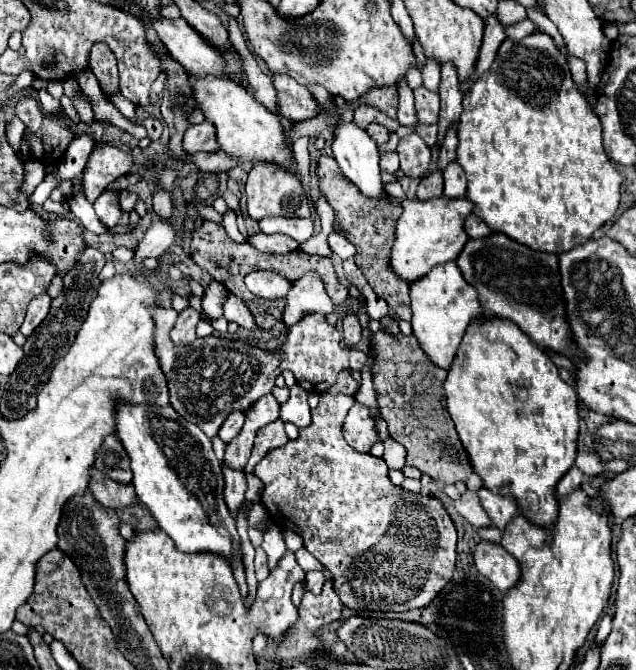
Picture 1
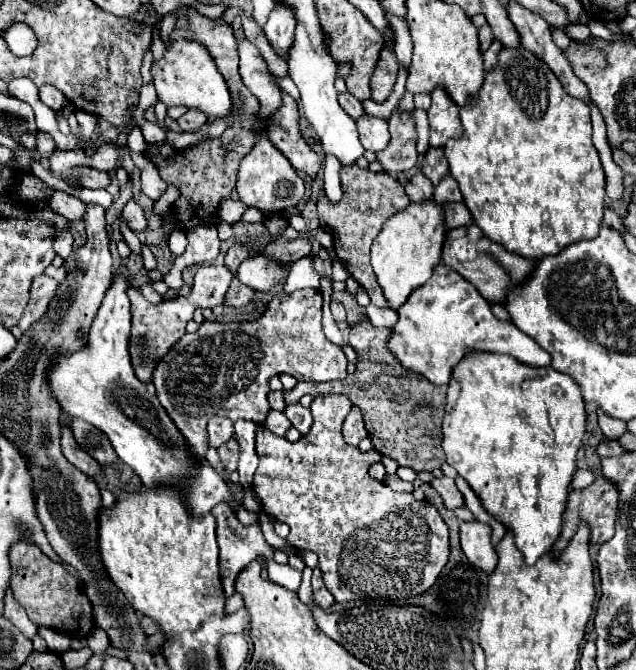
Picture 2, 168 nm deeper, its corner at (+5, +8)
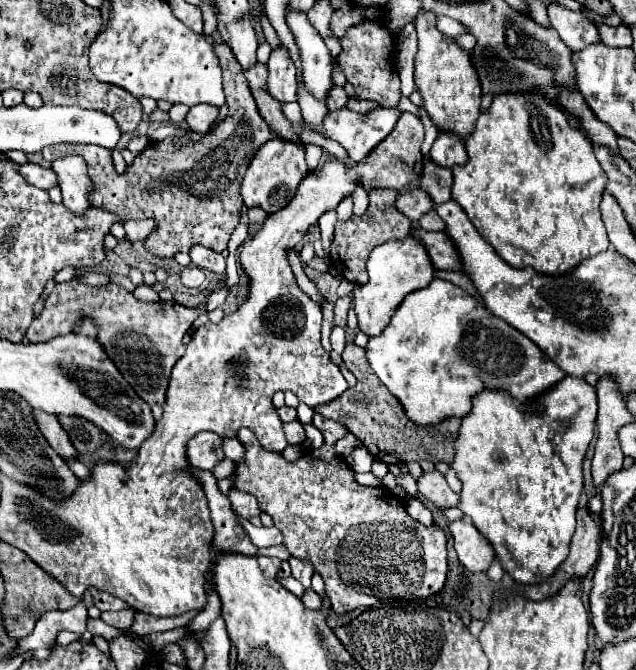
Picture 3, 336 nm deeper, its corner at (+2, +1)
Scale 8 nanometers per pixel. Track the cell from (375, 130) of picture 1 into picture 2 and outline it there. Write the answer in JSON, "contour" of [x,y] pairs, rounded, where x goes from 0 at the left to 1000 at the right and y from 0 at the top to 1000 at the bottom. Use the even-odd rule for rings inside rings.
{"contour":[[[536,139],[533,142],[533,154],[536,154],[536,160],[539,160],[539,166],[549,172],[549,175],[555,175],[555,178],[561,178],[561,175],[568,175],[574,166],[571,166],[571,160],[568,160],[568,151],[561,151],[552,139]]]}

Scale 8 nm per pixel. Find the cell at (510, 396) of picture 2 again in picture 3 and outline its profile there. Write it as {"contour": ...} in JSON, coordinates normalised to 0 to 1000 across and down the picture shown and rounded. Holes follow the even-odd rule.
{"contour":[[[890,561],[887,567],[881,567],[865,582],[858,582],[858,585],[852,585],[843,594],[833,594],[827,600],[808,597],[808,591],[802,591],[796,582],[761,582],[761,585],[752,585],[752,591],[745,591],[745,597],[742,597],[742,615],[736,615],[726,624],[723,645],[720,645],[720,654],[714,660],[714,687],[708,693],[708,699],[717,704],[717,710],[726,719],[720,758],[733,770],[739,770],[745,785],[770,806],[770,812],[777,818],[777,827],[789,839],[792,851],[818,872],[846,872],[846,869],[852,869],[893,830],[893,815],[896,815],[899,797],[906,791],[906,773],[903,770],[906,770],[906,758],[909,758],[909,743],[912,743],[912,734],[915,734],[915,725],[918,725],[918,716],[915,716],[915,687],[918,687],[925,663],[928,663],[928,657],[934,651],[937,612],[940,612],[937,582],[928,573],[921,573],[918,564],[896,564],[896,561]]]}

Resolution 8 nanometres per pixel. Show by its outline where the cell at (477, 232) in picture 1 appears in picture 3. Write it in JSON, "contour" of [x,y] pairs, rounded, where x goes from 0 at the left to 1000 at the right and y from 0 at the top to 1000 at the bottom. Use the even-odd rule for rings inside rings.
{"contour":[[[682,313],[670,316],[670,322],[664,322],[664,325],[657,328],[657,337],[660,337],[660,340],[667,337],[667,343],[701,343],[698,328],[695,328]]]}

